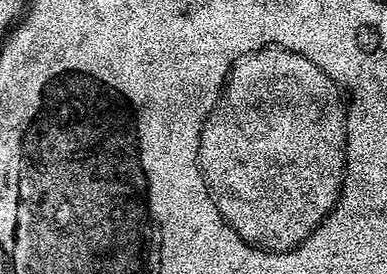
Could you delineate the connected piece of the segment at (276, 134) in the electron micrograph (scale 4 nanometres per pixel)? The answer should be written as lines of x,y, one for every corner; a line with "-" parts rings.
265,41
265,45
257,45
257,49
245,49
245,53
233,57
229,69
225,69
225,77
221,77
220,87
207,103
202,129
199,130
194,141
198,147
195,163
200,165
198,174
201,176
203,198
213,205
216,218
225,229
229,229
229,234
238,245
253,248
253,253
262,253
265,257
294,256
302,253
309,239
316,236
320,229
325,229
332,216
341,209
341,201
344,200
342,191
347,187
351,168
351,139
347,136
348,124
345,119
347,105
343,100
342,90
343,83
337,81
337,77
333,77
329,69
317,65
313,57
305,53
297,53
297,49
289,49
289,45
281,45
281,41

